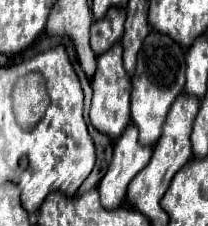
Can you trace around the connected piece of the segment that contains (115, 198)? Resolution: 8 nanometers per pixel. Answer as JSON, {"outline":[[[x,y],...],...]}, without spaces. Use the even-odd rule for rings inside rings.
{"outline":[[[130,123],[122,133],[122,137],[116,141],[108,173],[98,185],[100,201],[106,209],[122,205],[128,183],[150,163],[150,159],[152,159],[152,147],[142,145],[138,141],[138,127]]]}

